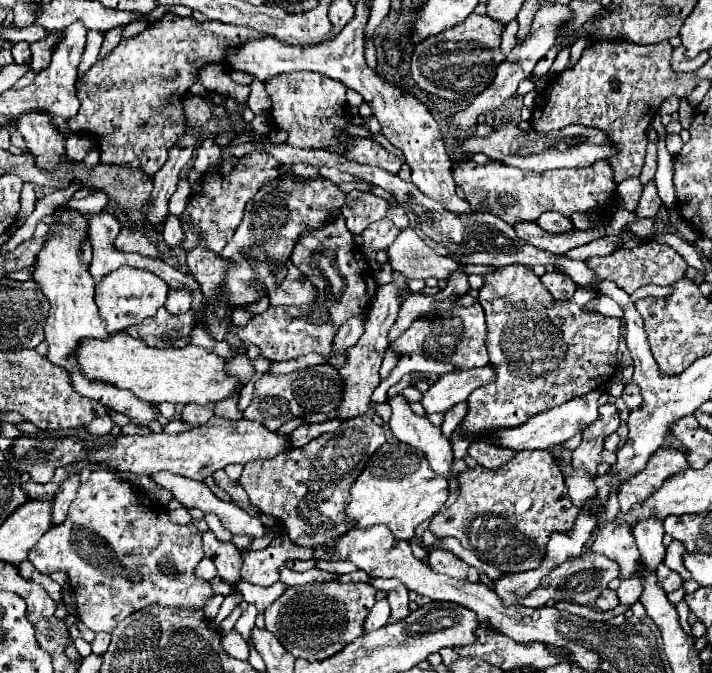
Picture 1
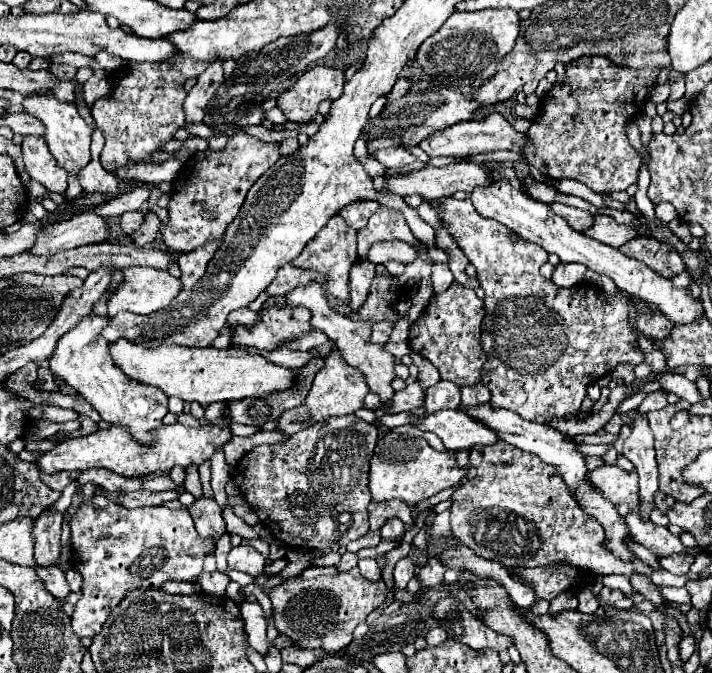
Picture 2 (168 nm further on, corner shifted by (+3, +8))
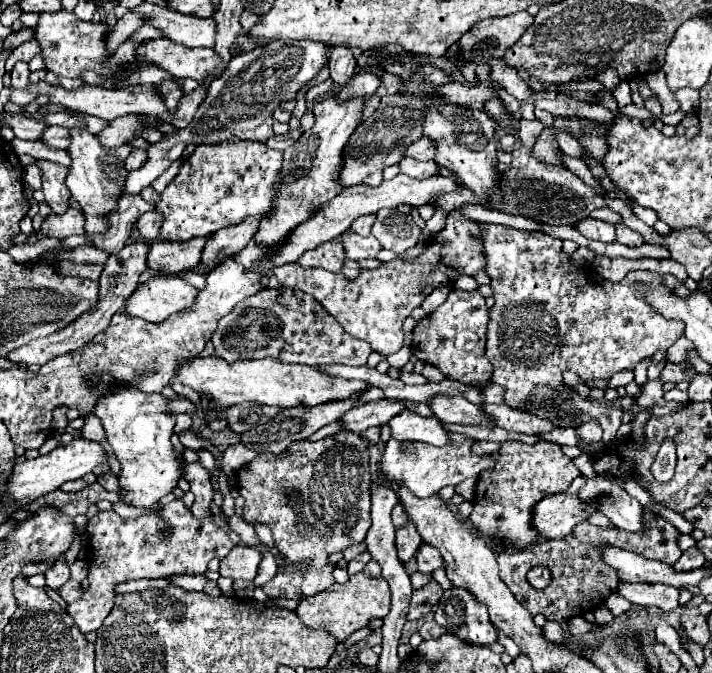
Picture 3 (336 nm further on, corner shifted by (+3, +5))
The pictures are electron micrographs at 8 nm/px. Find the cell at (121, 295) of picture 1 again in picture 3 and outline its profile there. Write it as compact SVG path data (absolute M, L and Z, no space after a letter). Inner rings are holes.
M179 276L151 278L145 286L139 286L125 302L129 316L143 318L145 322L161 322L171 314L195 304L197 288L187 284Z

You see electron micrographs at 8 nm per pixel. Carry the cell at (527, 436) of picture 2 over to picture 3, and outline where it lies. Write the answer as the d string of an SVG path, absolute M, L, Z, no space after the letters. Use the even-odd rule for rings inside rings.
M435 394L431 400L427 400L427 406L431 408L433 416L437 416L441 422L489 426L489 428L495 426L493 422L489 422L489 418L481 418L481 406L479 404L471 404L463 396Z

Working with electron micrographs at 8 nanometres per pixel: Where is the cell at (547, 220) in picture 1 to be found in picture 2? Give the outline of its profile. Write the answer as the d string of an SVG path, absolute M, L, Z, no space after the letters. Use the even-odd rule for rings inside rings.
M551 203L549 205L557 215L561 215L573 229L583 231L585 227L589 227L589 223L593 223L593 215L589 211L583 209L575 209L575 207L567 207L561 203Z

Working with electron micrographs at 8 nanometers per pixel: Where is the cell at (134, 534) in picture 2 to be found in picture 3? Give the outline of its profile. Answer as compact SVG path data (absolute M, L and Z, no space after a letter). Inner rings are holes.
M173 500L171 504L167 504L161 512L165 512L165 516L157 516L157 514L145 514L139 516L135 520L123 520L121 516L117 516L113 510L105 510L99 512L95 518L89 520L87 530L89 530L89 548L91 548L91 560L89 560L89 588L83 594L81 600L73 602L67 606L67 614L75 620L75 624L79 626L79 630L83 634L99 630L99 626L103 624L103 620L107 618L107 614L113 608L113 588L115 584L123 582L123 580L131 580L131 578L167 578L173 574L205 574L207 572L207 562L211 558L225 558L231 548L235 546L231 542L231 538L227 536L227 532L223 532L213 516L207 518L195 518L181 500ZM161 522L169 522L171 524L171 534L169 536L161 536L159 528Z

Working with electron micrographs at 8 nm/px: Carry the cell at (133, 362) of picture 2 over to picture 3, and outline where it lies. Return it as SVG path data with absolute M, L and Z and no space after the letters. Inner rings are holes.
M217 356L209 358L193 358L193 362L185 362L181 370L175 374L183 384L191 386L199 394L209 394L211 404L219 408L227 408L241 402L259 402L267 406L279 408L295 408L295 406L319 406L333 400L345 400L353 394L361 394L369 388L363 380L343 380L325 374L315 366L303 364L287 364L275 358L263 360L241 360L227 364Z

